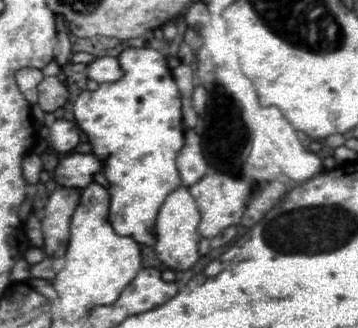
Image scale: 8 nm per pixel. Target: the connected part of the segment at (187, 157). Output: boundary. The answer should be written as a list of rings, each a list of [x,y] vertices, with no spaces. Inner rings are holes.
[[[186,131],[186,143],[178,155],[178,171],[180,171],[180,179],[184,187],[194,185],[208,171],[208,163],[202,155],[200,137],[194,131]]]

